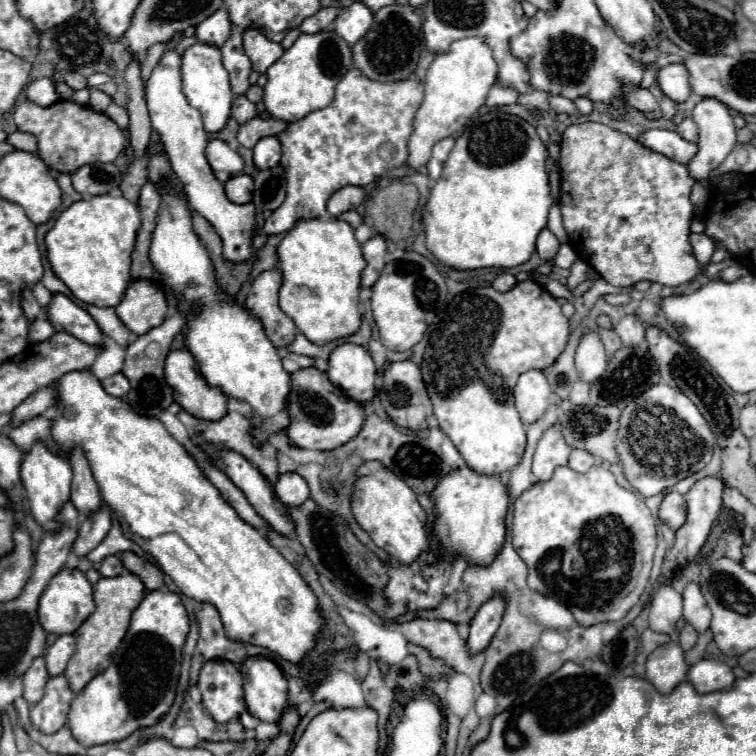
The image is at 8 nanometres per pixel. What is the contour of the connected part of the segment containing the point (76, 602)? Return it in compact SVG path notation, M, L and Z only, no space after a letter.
M62 569L58 571L48 587L44 589L40 603L38 603L38 619L40 625L44 627L46 633L56 633L56 635L64 635L64 633L74 633L84 619L94 611L94 601L92 601L92 585L88 583L86 575L78 569Z

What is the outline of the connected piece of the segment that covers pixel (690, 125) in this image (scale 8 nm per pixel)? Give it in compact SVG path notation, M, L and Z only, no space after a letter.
M684 119L680 125L678 125L678 135L682 137L682 139L686 139L686 141L690 141L690 143L698 143L698 139L700 139L700 129L696 127L696 123L694 123L694 119Z

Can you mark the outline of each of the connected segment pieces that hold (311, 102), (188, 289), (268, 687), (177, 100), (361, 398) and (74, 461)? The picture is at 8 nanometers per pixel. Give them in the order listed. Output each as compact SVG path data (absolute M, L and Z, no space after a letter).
M320 31L316 35L302 33L296 43L266 71L268 83L264 85L266 111L272 117L294 123L314 109L326 107L334 97L336 83L350 71L352 49L334 31Z
M158 185L162 193L162 207L152 235L150 259L162 273L164 287L180 291L182 305L202 303L202 309L188 321L186 349L200 363L200 371L210 385L218 385L228 397L244 399L252 405L254 415L262 419L256 427L258 441L282 431L288 425L286 395L290 393L290 373L284 371L276 347L268 341L262 325L238 303L224 301L214 281L214 267L206 247L192 231L192 217L186 197L174 197L170 187Z
M248 657L242 667L244 699L250 715L276 723L288 705L288 679L278 665L266 657Z
M168 51L160 57L156 67L152 69L152 75L146 85L146 103L150 111L152 127L160 131L166 153L170 157L172 169L178 177L178 181L184 187L184 193L188 197L188 203L194 211L204 215L218 235L224 241L224 253L222 257L226 261L246 261L252 257L252 235L256 229L254 221L255 205L250 202L246 205L236 205L228 201L224 195L224 185L214 177L204 149L208 145L208 133L204 131L200 115L188 105L184 93L182 93L182 79L180 79L180 55L176 51Z
M344 343L330 355L328 365L330 365L330 369L328 369L330 381L336 387L340 387L346 397L350 397L352 401L358 401L362 407L372 403L372 399L376 395L376 385L374 385L374 381L376 381L376 365L374 365L370 353L364 347L352 345L352 343Z
M74 447L70 451L68 459L70 459L72 471L74 471L70 499L82 515L90 515L102 505L102 499L98 493L98 483L92 475L92 469L88 465L88 459L86 459L82 447Z

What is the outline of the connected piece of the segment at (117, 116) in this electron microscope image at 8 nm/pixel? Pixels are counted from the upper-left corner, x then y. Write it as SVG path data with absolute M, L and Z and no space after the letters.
M112 101L112 103L108 105L108 109L106 109L106 115L108 115L112 121L116 121L122 129L128 129L128 115L126 115L126 107L124 107L124 105Z

